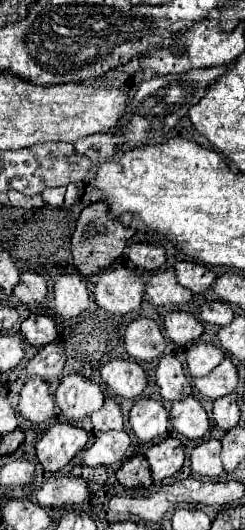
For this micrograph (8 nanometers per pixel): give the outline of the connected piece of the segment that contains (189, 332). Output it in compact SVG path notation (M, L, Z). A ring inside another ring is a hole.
M182 311L168 313L166 319L164 319L164 327L166 327L168 339L172 339L180 347L190 345L204 331L204 327L202 327L200 321L196 321L190 313L182 313Z

